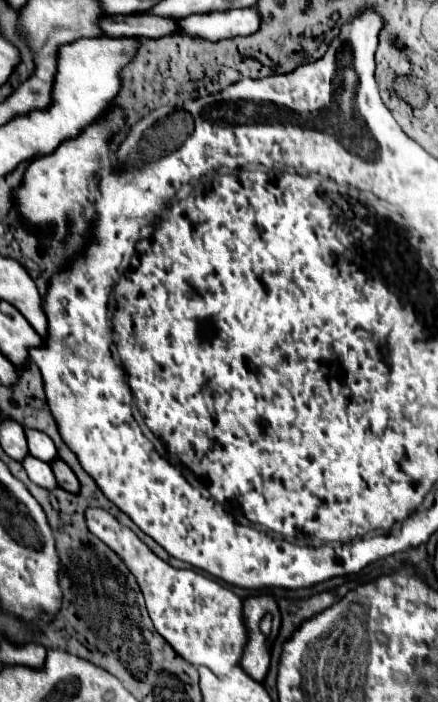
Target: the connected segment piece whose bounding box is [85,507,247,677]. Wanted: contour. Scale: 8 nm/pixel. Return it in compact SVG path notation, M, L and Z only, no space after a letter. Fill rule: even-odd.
M89 507L85 513L87 529L99 537L133 573L155 631L193 667L205 665L217 677L227 667L235 667L241 661L247 645L247 627L243 619L243 601L219 585L217 581L195 573L191 569L173 569L169 563L159 559L131 529L121 525L111 513L101 507Z

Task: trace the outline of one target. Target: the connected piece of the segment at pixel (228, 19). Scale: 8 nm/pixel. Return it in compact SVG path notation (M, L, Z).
M257 7L229 9L229 11L211 11L197 13L179 21L183 29L179 33L189 37L203 37L207 41L219 41L237 35L251 35L261 25L261 15Z

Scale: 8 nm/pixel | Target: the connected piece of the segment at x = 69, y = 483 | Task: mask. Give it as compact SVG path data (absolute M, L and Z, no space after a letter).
M57 457L57 459L53 459L49 465L51 465L51 471L53 471L59 487L63 487L65 491L71 491L71 493L77 493L77 491L79 491L79 481L77 481L75 473L65 465L65 461L61 461L61 459Z

